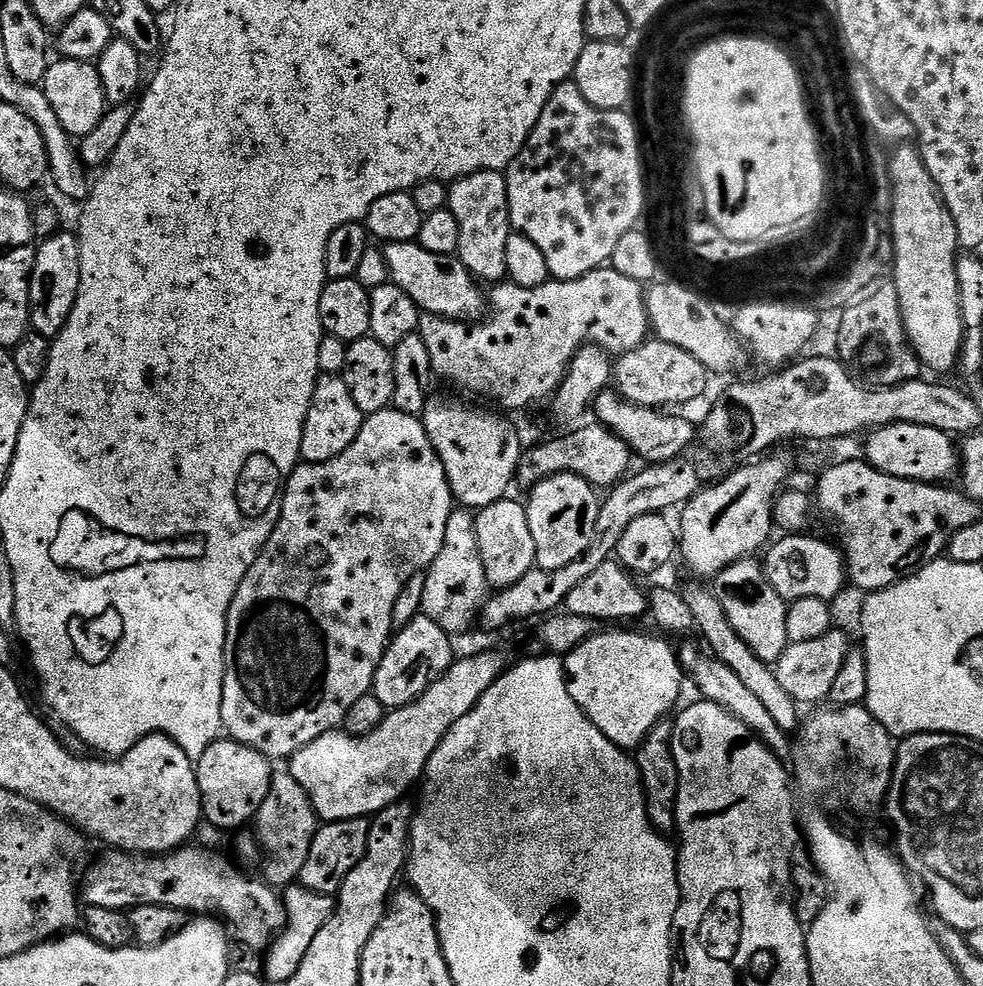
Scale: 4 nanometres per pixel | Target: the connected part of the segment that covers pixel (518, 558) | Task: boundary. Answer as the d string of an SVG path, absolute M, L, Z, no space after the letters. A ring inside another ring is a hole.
M512 499L499 500L475 513L476 537L478 550L482 554L482 566L486 570L489 585L496 590L516 584L518 578L522 578L522 574L536 567L534 534L530 534L528 509L521 501L519 504Z

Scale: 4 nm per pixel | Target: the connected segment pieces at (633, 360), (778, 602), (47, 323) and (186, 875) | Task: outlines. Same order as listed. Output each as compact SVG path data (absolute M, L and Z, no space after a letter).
M655 338L623 353L614 364L614 384L621 397L631 404L657 410L668 410L671 404L688 404L698 399L707 390L708 379L708 369L694 358L694 354Z
M749 558L734 562L718 573L714 584L716 597L722 602L722 610L726 610L726 618L730 618L730 626L738 630L738 638L742 638L742 642L762 658L762 662L771 665L779 662L790 643L786 634L788 604L778 590L770 586L761 561Z
M60 231L39 241L30 278L30 328L35 335L49 338L64 329L80 293L80 238L75 231Z
M181 846L171 852L163 854L137 854L135 852L125 852L123 850L109 851L109 856L105 858L101 864L96 864L92 868L92 873L88 876L88 881L83 881L82 884L82 900L88 906L106 906L106 910L118 910L123 912L131 910L138 906L166 906L167 908L177 908L182 910L185 914L203 914L213 918L219 918L226 925L229 933L240 944L245 944L248 948L260 948L259 950L267 949L268 945L279 936L280 931L284 928L284 923L288 920L288 912L284 908L284 901L281 893L277 891L271 884L265 882L263 879L255 880L252 876L247 876L244 872L239 872L230 861L224 856L219 856L219 851L209 850L207 847L201 846Z

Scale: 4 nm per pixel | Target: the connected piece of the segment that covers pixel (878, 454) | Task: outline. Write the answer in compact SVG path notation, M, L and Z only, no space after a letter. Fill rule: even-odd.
M887 424L869 431L867 436L868 445L865 446L863 455L867 463L887 476L919 480L921 484L936 484L951 481L948 479L955 472L957 475L961 471L962 456L958 451L957 441L949 433L934 430L934 426Z

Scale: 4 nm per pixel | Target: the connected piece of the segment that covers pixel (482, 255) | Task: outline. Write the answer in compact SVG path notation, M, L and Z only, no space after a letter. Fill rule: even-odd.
M475 172L451 181L448 189L449 212L458 218L458 246L455 255L477 281L495 286L507 277L506 242L514 235L510 218L508 178L504 172Z

